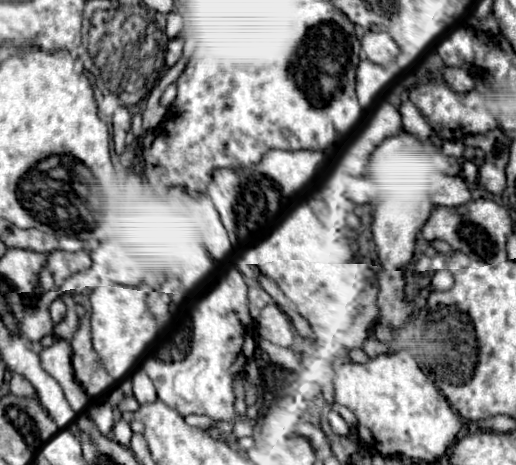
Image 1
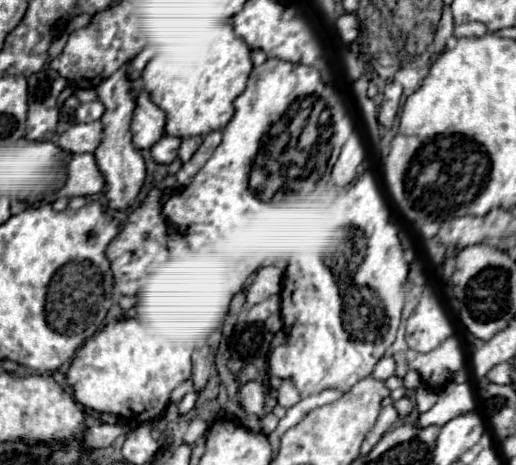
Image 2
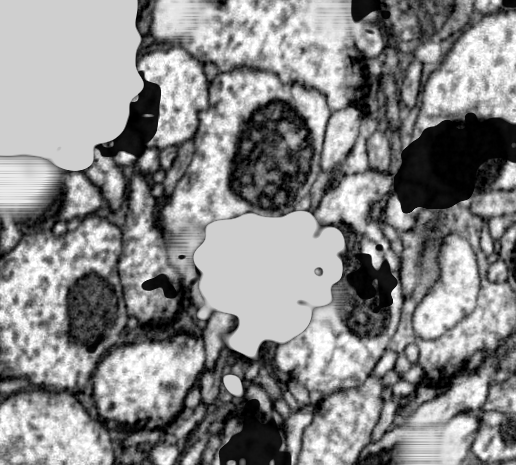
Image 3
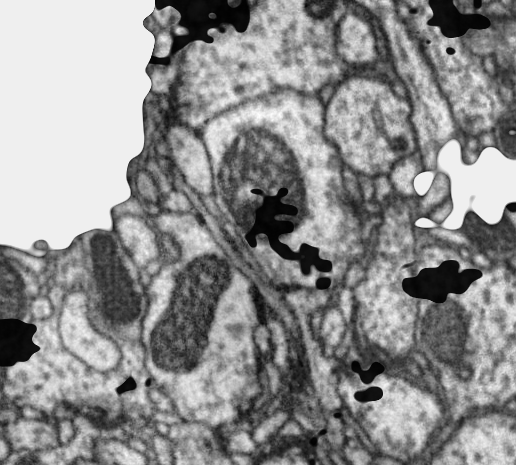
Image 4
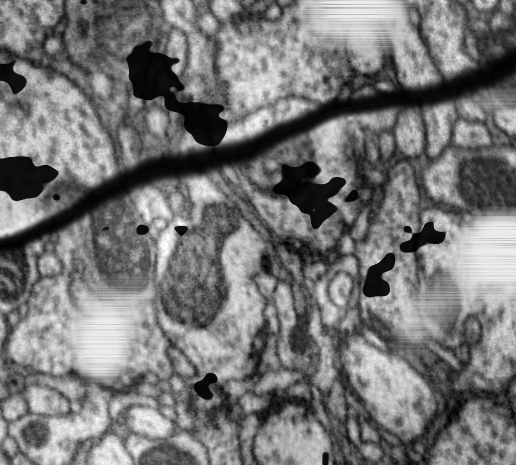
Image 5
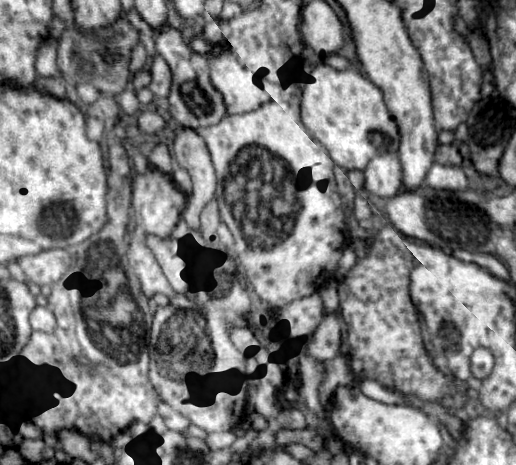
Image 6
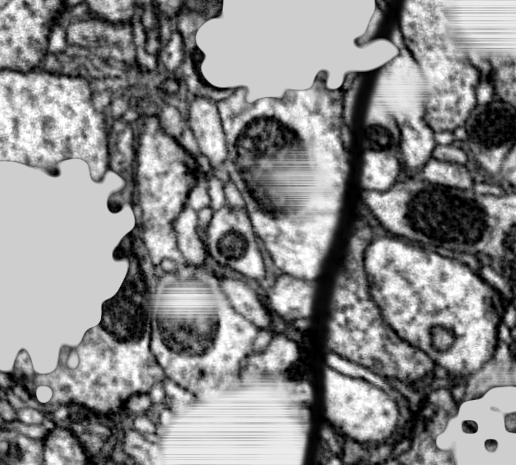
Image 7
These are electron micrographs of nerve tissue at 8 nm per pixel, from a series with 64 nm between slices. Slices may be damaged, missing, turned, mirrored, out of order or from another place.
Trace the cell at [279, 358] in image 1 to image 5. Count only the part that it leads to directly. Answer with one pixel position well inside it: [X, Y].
[266, 281]

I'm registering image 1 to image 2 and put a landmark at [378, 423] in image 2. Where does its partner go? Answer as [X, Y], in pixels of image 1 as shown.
[150, 451]

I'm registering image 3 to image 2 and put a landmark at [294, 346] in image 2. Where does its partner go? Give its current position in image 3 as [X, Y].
[299, 343]

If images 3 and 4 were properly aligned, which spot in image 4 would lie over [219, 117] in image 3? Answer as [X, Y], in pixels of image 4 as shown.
[314, 147]

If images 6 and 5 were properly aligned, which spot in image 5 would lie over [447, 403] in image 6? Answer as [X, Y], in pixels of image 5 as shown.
[441, 371]

